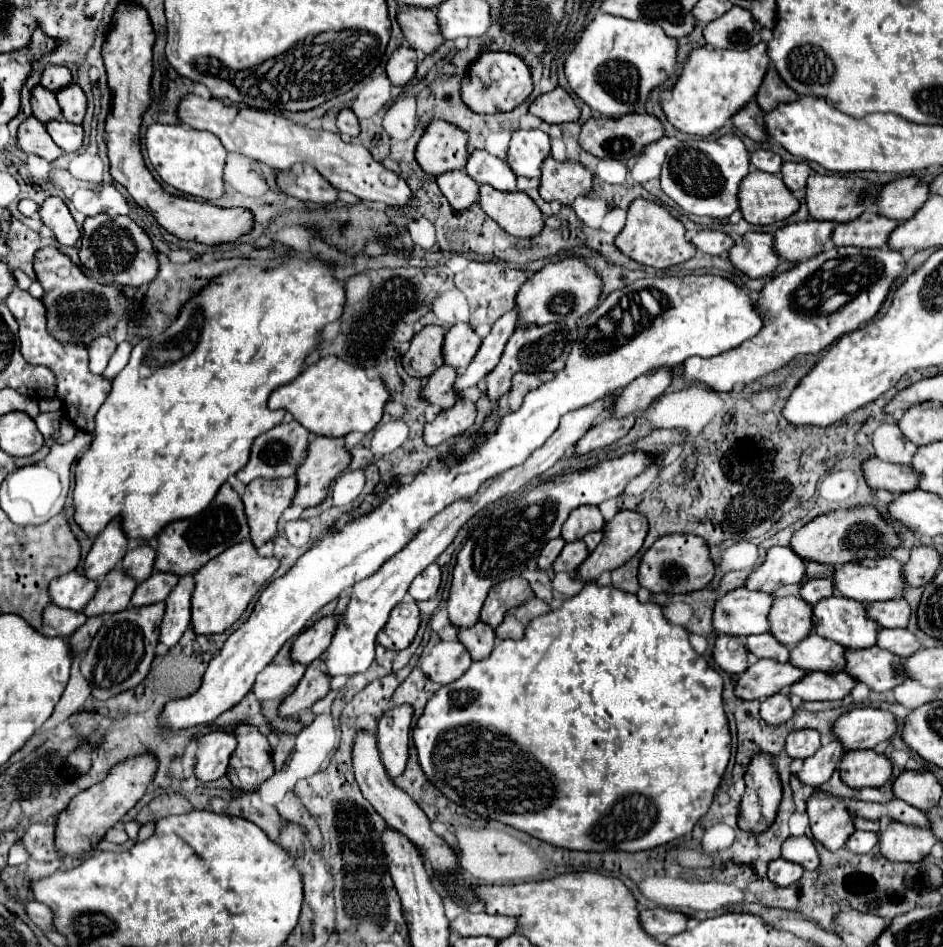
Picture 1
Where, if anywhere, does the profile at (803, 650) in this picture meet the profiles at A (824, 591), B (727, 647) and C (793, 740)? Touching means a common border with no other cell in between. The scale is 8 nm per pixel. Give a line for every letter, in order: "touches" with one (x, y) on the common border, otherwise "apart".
A: apart
B: apart
C: apart

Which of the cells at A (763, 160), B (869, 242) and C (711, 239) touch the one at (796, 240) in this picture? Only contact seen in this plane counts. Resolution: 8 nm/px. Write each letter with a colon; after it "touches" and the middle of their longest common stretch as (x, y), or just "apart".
A: apart
B: touches (832, 231)
C: apart

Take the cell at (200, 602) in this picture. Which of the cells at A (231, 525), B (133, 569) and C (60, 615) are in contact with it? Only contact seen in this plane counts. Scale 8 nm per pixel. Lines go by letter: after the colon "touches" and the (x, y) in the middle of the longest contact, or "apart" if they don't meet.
A: touches (221, 554)
B: apart
C: apart

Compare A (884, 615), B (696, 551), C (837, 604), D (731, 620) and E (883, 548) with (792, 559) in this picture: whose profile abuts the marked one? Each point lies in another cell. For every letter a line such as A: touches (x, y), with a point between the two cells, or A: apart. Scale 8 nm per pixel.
A: apart
B: apart
C: apart
D: touches (758, 590)
E: touches (798, 553)

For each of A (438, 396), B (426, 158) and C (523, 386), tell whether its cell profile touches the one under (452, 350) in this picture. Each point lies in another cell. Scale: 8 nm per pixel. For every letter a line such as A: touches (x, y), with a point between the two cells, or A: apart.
A: touches (453, 367)
B: apart
C: apart

